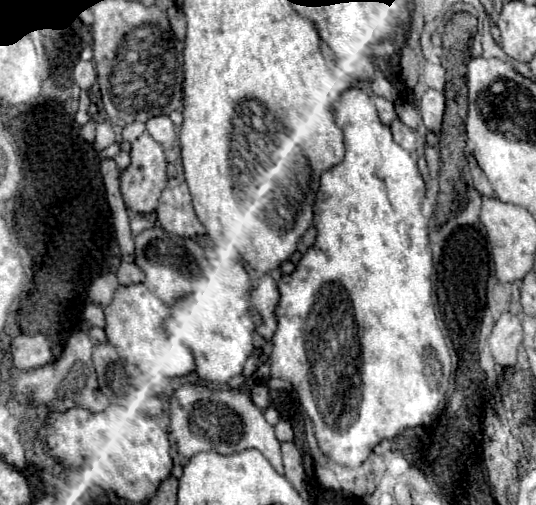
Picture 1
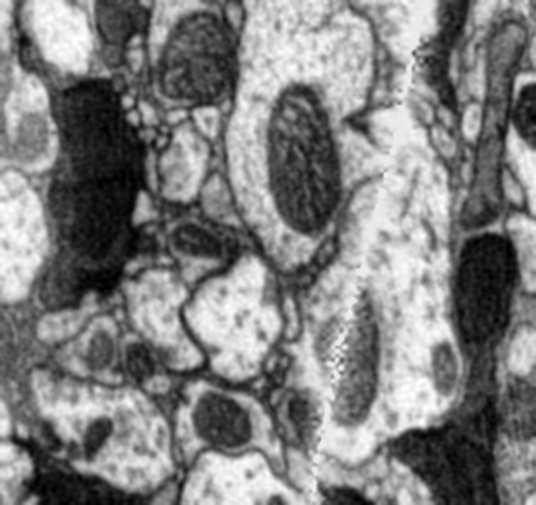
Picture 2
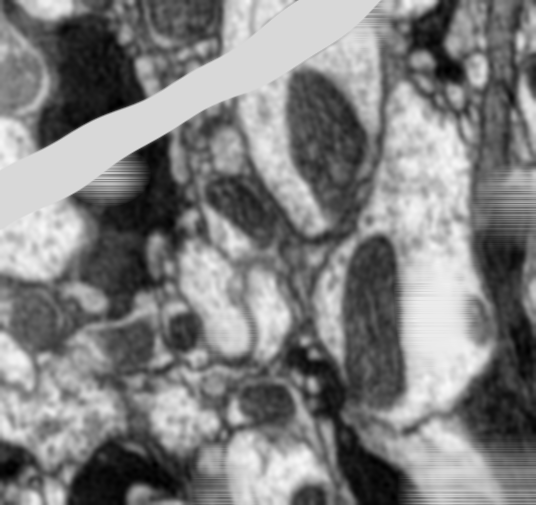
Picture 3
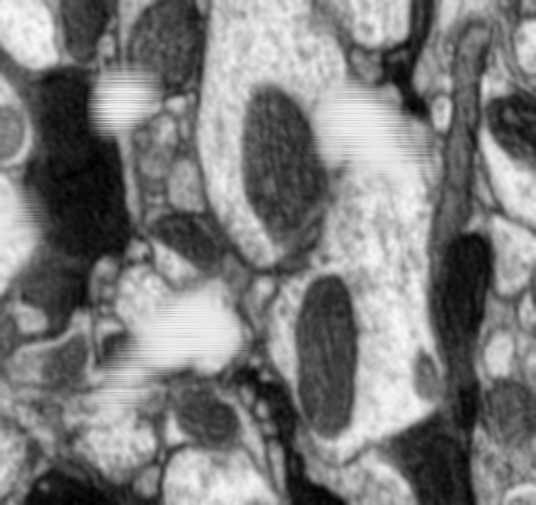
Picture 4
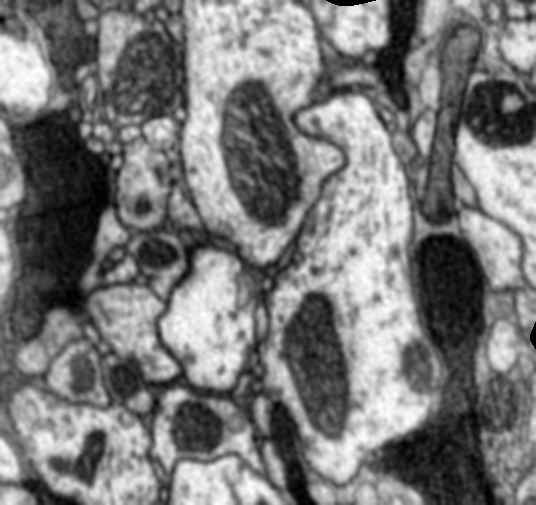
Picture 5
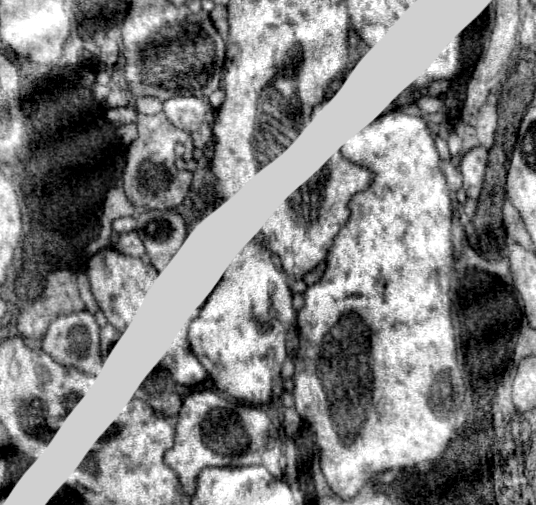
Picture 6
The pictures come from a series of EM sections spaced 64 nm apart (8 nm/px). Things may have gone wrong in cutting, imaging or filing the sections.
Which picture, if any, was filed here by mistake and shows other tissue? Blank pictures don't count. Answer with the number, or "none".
none

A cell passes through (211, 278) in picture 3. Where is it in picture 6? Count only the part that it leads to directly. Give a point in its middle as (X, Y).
(123, 288)

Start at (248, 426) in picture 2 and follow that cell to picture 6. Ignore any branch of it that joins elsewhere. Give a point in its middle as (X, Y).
(210, 431)

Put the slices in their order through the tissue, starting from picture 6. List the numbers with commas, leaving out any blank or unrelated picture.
6, 5, 2, 1, 4, 3

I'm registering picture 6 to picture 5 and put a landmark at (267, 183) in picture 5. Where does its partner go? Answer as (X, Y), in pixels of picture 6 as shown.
(309, 199)

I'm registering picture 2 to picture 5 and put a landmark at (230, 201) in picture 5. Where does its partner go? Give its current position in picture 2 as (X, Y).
(268, 195)

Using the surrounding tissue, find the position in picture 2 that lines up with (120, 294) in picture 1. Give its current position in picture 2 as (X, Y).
(150, 278)

